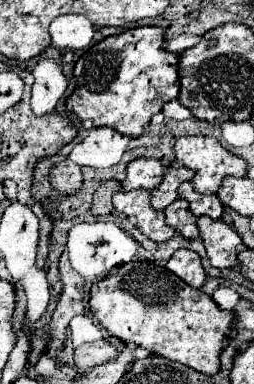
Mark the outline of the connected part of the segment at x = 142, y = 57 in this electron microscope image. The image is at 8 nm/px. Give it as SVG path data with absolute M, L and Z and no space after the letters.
M133 27L95 43L75 63L77 89L67 97L67 109L81 121L91 119L95 127L107 125L123 135L139 137L151 117L167 101L177 99L181 89L177 73L179 53L167 51L163 43L165 31L161 27Z

